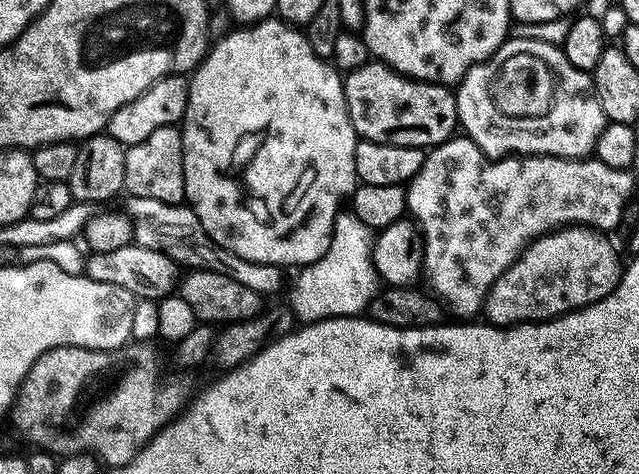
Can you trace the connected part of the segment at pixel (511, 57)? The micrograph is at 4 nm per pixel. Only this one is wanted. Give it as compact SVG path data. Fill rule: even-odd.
M509 36L492 57L466 71L454 92L459 128L488 159L509 155L587 158L595 150L606 124L604 112L592 86L592 74L574 67L574 63L566 59L559 44L551 45L536 37Z

